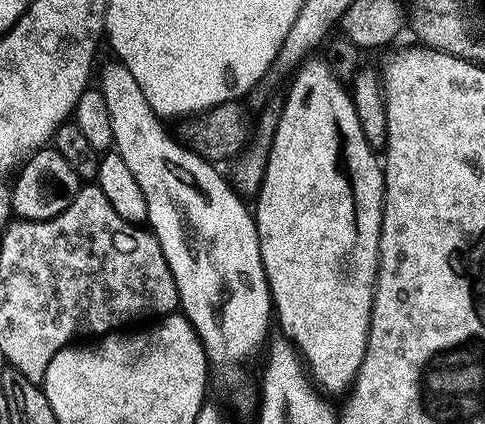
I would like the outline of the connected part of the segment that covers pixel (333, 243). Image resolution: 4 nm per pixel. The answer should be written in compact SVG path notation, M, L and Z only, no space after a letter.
M311 57L299 65L289 80L290 89L285 92L286 104L283 113L280 114L280 123L276 128L271 151L268 153L267 168L264 169L263 181L259 186L256 198L252 203L254 224L258 230L258 244L260 245L260 257L264 265L266 280L270 286L270 301L276 323L280 326L281 334L291 343L298 352L307 375L310 376L319 392L327 396L345 396L354 384L356 373L364 361L366 342L368 341L368 329L370 328L370 310L374 300L374 286L378 280L378 250L380 249L380 229L382 228L382 197L384 194L384 171L380 166L380 159L364 139L363 130L360 129L359 118L356 115L351 92L344 86L343 80L335 75L329 62L325 58Z

